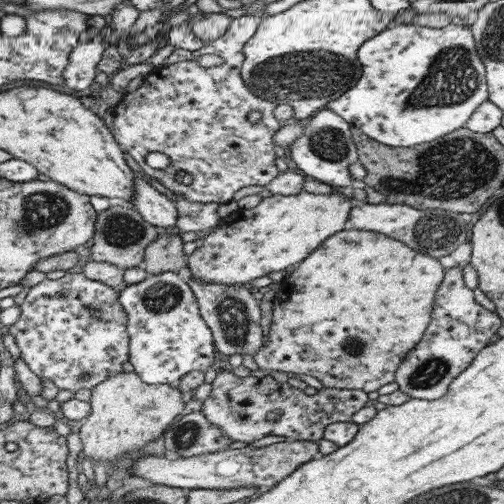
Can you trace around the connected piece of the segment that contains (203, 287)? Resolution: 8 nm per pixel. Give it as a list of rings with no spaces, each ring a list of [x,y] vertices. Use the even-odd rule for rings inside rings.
[[[198,279],[188,282],[195,294],[200,315],[214,336],[217,352],[232,354],[251,354],[264,344],[264,330],[260,326],[261,310],[252,293],[242,285],[203,283]]]

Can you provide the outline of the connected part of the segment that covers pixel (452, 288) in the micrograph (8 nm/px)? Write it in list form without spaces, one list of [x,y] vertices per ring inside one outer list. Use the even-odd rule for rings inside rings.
[[[459,265],[447,268],[445,269],[446,278],[444,278],[444,282],[442,282],[442,288],[438,288],[438,296],[434,298],[436,302],[434,302],[434,308],[432,308],[432,320],[430,320],[430,326],[426,328],[426,332],[424,332],[424,336],[422,340],[420,340],[420,343],[416,345],[405,358],[404,361],[398,366],[395,381],[399,384],[398,388],[405,392],[408,396],[411,396],[411,398],[417,398],[417,399],[424,399],[424,400],[438,400],[441,398],[441,396],[444,396],[447,393],[449,384],[456,379],[463,371],[466,371],[466,368],[470,367],[470,364],[472,361],[474,361],[474,358],[476,358],[476,355],[486,346],[488,343],[490,343],[490,338],[497,334],[498,329],[503,325],[503,322],[498,317],[498,314],[495,312],[489,312],[486,310],[486,308],[483,308],[476,302],[474,299],[474,293],[473,290],[469,287],[466,287],[464,284],[464,279],[462,277],[463,272],[461,271],[461,268]]]

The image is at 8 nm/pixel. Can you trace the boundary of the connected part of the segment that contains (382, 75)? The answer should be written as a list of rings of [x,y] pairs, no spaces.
[[[468,19],[467,26],[450,23],[438,29],[408,22],[379,32],[358,49],[357,57],[362,65],[358,82],[338,100],[330,101],[326,108],[359,128],[364,135],[390,146],[408,148],[456,132],[465,126],[480,104],[489,101],[485,66],[477,52],[471,20]]]

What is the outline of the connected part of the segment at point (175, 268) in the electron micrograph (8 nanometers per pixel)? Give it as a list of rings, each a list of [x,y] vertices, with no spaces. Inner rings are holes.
[[[176,229],[161,230],[159,235],[146,247],[140,267],[150,275],[161,272],[178,273],[184,264],[184,242]]]

